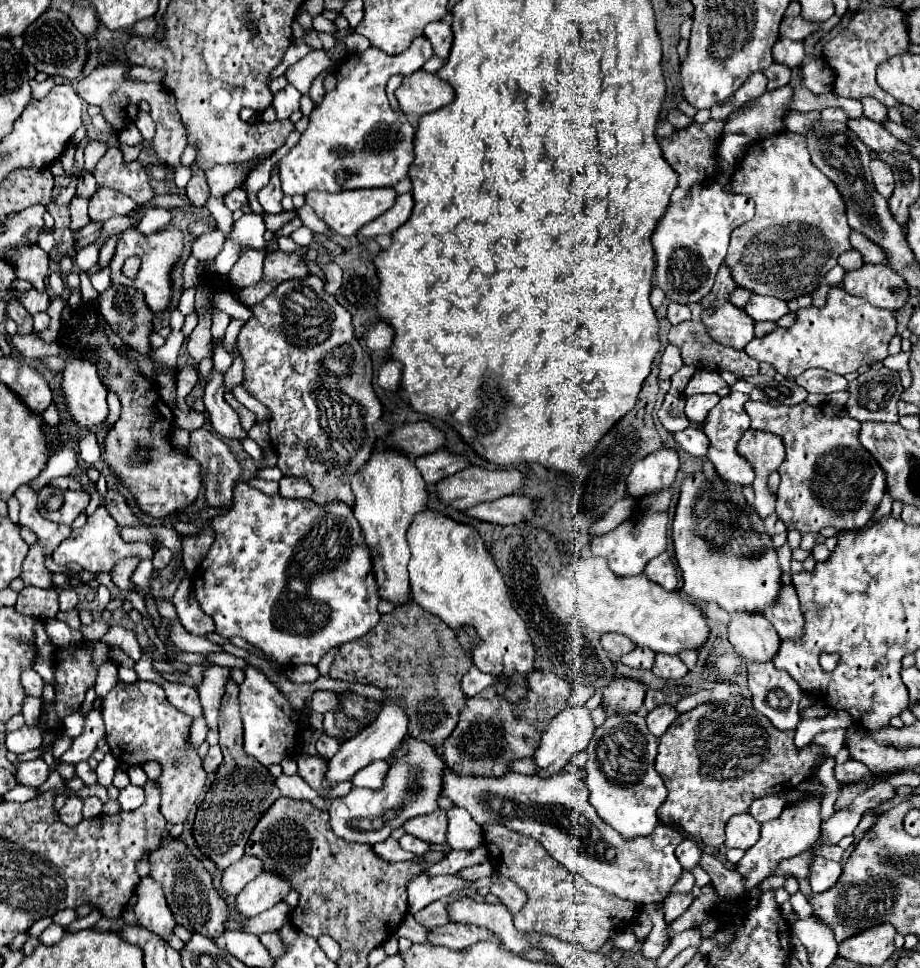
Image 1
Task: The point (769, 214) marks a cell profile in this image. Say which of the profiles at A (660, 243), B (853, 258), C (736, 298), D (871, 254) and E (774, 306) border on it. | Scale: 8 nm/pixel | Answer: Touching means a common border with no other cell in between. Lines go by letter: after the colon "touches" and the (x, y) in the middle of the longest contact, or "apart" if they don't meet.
A: touches (742, 223)
B: touches (842, 253)
C: touches (746, 289)
D: touches (849, 240)
E: touches (773, 296)

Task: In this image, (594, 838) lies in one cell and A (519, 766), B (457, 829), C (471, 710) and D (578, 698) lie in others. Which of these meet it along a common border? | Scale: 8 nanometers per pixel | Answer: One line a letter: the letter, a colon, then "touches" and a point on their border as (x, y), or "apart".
A: touches (522, 773)
B: touches (470, 815)
C: touches (474, 775)
D: apart

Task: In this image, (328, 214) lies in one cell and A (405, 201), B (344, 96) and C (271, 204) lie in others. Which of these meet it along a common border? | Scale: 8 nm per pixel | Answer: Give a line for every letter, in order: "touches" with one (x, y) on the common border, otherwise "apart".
A: touches (379, 216)
B: touches (348, 189)
C: apart

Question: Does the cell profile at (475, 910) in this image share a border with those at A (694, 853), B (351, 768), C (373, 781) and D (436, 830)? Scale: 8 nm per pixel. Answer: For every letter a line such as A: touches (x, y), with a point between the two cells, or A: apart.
A: apart
B: apart
C: apart
D: apart

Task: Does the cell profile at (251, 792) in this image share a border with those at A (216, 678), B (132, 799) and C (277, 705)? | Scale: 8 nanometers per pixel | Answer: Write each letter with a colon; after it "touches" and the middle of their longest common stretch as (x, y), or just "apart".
A: touches (220, 702)
B: apart
C: touches (243, 732)

